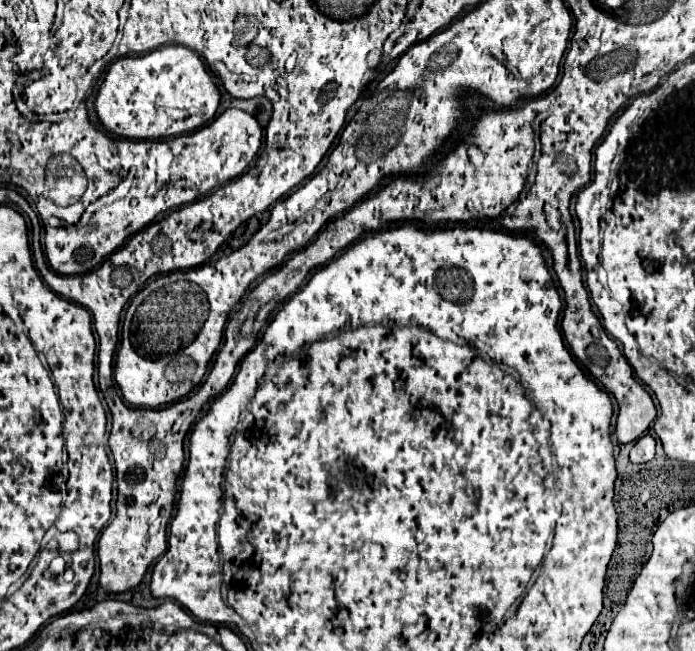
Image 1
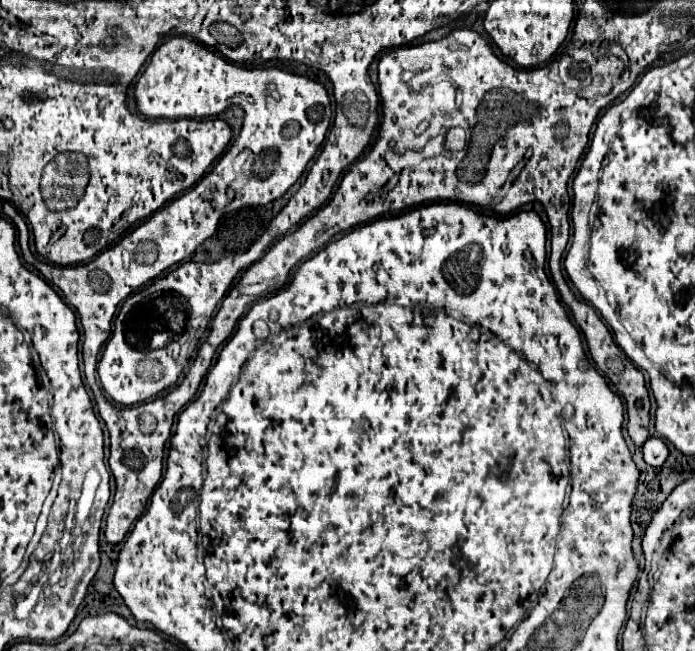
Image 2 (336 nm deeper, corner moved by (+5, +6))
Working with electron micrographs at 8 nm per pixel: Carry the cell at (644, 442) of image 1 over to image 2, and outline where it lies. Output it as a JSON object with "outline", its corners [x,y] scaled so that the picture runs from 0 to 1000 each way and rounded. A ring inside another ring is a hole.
{"outline":[[[934,673],[922,691],[925,691],[925,704],[934,716],[951,716],[963,697],[960,685],[948,673]]]}

